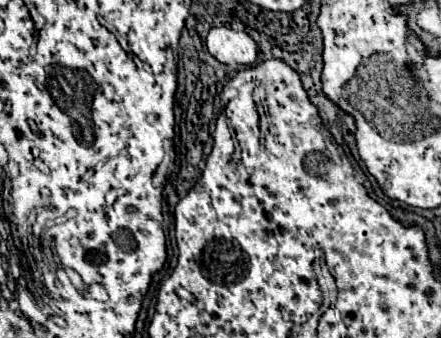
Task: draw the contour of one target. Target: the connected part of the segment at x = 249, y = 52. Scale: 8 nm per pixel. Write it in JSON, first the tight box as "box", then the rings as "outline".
{"box":[207,28,257,66],"outline":[[[211,28],[207,34],[207,50],[221,64],[227,66],[253,66],[257,60],[257,44],[245,32],[231,28]]]}

